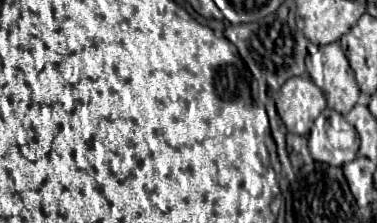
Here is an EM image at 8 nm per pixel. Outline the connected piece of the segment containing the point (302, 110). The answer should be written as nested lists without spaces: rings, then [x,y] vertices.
[[[308,75],[288,79],[276,99],[276,109],[286,129],[298,135],[308,135],[314,119],[324,107],[324,93]]]

